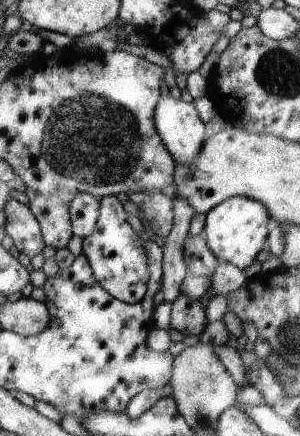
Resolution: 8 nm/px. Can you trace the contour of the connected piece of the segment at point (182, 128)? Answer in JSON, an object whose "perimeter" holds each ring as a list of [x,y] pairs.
{"perimeter":[[[170,95],[165,99],[160,99],[158,108],[155,110],[155,129],[159,137],[163,139],[164,146],[171,153],[176,163],[189,165],[198,156],[206,138],[204,131],[205,123],[202,122],[198,111],[191,102],[184,102],[182,99],[176,100]]]}

